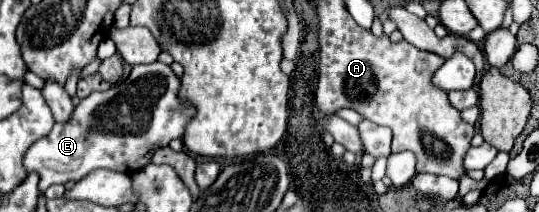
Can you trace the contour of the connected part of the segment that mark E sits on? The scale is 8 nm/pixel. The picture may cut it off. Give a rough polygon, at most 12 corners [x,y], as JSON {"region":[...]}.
{"region":[[165,63],[135,65],[39,139],[39,189],[135,173],[195,105]]}

